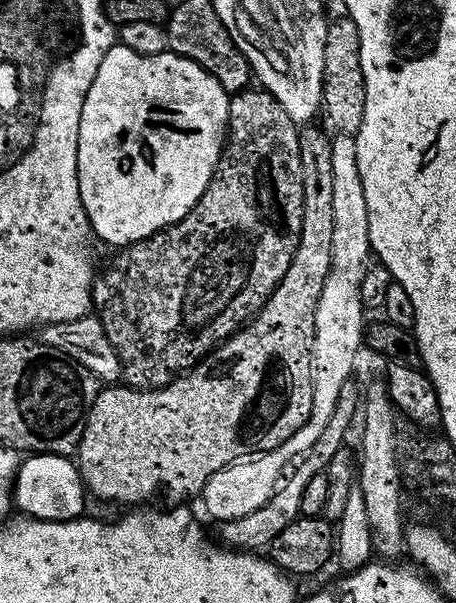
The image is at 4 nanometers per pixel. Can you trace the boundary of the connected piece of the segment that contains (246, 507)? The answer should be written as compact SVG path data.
M337 133L332 136L331 141L332 152L332 168L333 168L333 253L329 261L329 273L325 277L325 289L321 289L321 297L317 301L317 313L315 314L315 340L311 346L311 384L313 385L313 409L309 413L309 417L305 421L305 425L301 425L301 429L297 429L297 433L293 433L293 437L289 437L289 441L285 441L281 445L277 445L272 451L261 451L258 455L252 455L246 459L239 459L235 463L225 465L221 469L217 469L217 473L213 473L213 477L209 477L209 481L203 486L201 492L201 500L203 499L203 507L212 515L216 521L225 519L240 519L245 517L245 513L253 513L253 509L261 509L261 505L265 505L265 501L271 499L271 495L279 486L284 478L285 472L288 470L292 461L298 460L313 445L313 441L317 441L317 437L321 437L321 432L325 429L325 425L329 425L329 417L333 417L333 409L337 409L337 397L341 397L341 385L345 385L352 378L351 370L355 367L355 354L364 346L364 328L365 328L365 308L361 301L361 277L369 262L369 256L372 254L371 242L369 241L369 208L365 205L365 185L361 185L361 172L357 169L356 157L356 141L354 136Z

